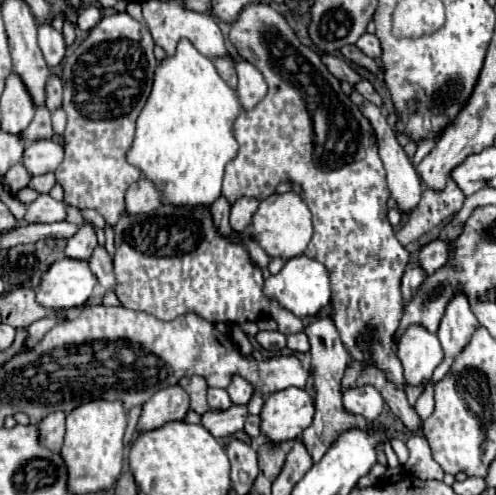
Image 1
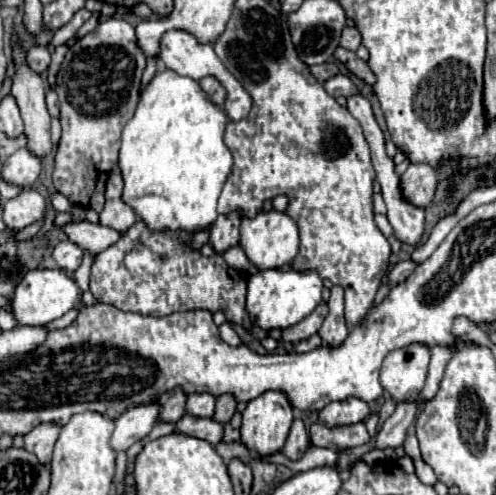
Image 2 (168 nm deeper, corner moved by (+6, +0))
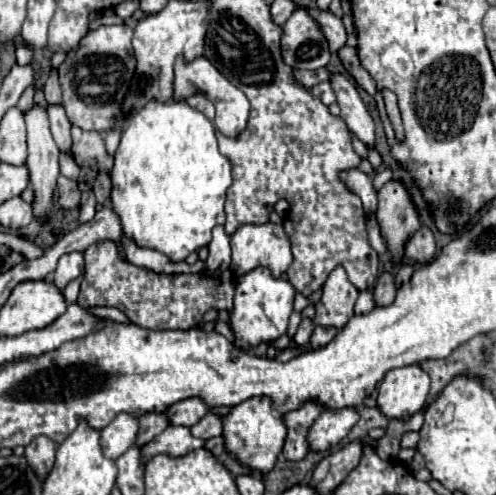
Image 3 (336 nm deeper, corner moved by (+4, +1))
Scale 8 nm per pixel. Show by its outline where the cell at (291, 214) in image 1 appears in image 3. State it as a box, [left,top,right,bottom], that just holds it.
[231,222,293,278]

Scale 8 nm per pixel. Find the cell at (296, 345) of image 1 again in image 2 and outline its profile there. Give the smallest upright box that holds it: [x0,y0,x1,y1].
[295,335,323,353]

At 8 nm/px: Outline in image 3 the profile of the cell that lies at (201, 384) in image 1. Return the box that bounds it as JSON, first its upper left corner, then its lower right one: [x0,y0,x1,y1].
[137,412,169,446]

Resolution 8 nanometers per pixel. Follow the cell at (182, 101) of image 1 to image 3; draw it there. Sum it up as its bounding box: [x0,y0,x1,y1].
[111,100,231,262]

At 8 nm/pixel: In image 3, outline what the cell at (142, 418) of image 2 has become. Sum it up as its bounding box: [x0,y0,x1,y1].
[101,412,139,460]

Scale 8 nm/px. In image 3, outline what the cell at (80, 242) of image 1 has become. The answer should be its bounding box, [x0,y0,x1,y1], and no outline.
[55,252,83,288]

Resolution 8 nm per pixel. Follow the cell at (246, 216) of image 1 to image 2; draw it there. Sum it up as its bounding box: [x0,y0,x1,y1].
[209,213,241,255]

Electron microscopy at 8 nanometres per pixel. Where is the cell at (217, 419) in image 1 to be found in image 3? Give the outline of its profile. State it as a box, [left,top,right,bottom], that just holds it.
[143,424,205,464]

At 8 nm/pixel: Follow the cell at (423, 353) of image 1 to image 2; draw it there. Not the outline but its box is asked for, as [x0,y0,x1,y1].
[381,345,429,403]

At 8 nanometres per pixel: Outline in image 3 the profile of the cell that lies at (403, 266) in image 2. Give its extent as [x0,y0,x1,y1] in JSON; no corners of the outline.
[373,272,397,306]

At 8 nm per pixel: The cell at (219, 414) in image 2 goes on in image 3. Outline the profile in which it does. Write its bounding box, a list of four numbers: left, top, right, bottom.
[191,412,223,440]

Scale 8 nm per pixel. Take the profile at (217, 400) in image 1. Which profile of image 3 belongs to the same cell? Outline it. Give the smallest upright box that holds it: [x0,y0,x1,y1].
[167,398,209,426]

